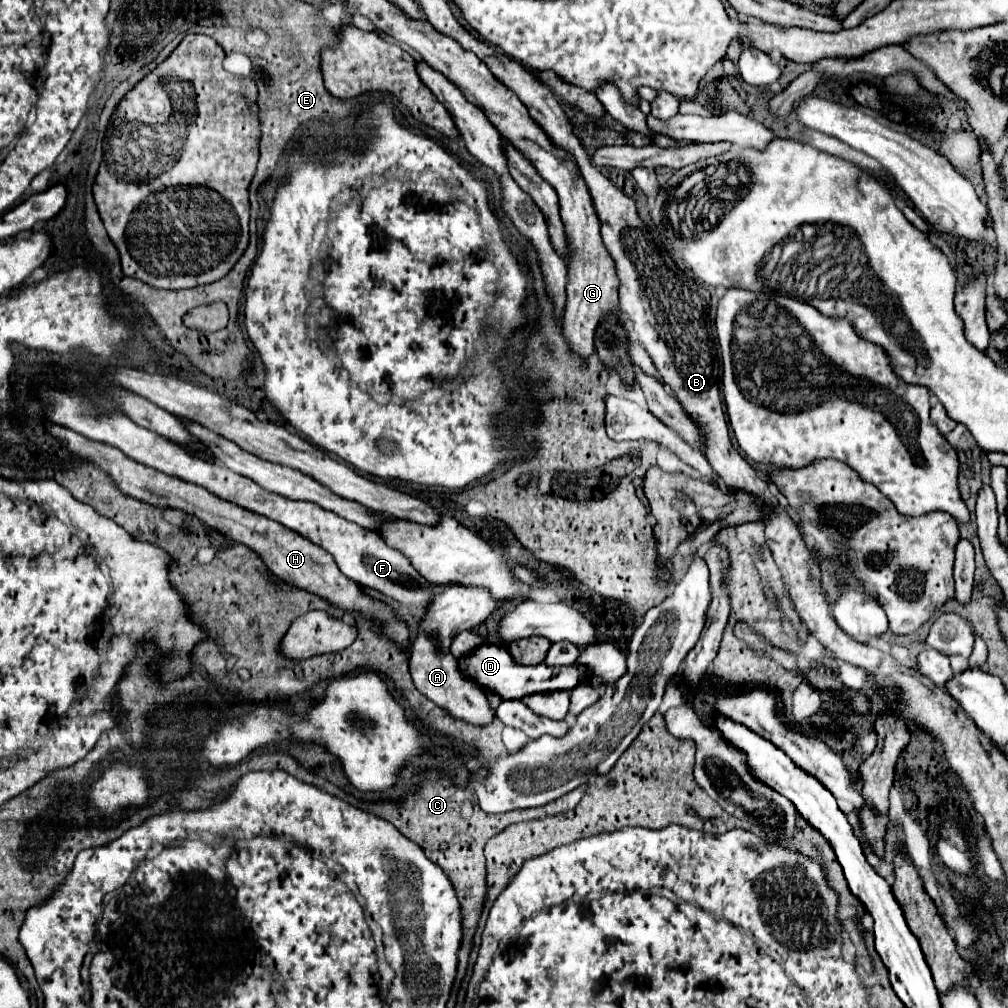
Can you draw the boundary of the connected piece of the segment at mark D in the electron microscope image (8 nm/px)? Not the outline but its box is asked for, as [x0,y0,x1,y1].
[458,644,586,700]

